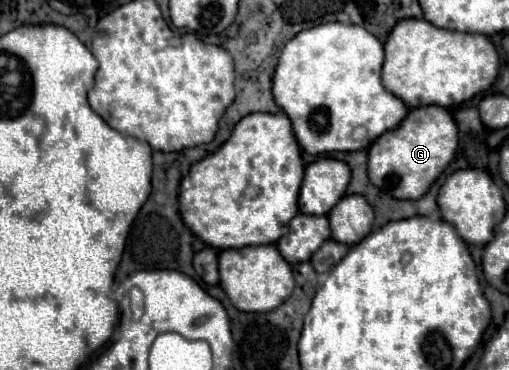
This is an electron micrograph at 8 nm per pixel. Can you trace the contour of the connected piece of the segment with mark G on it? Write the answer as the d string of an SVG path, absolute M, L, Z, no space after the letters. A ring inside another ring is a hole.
M438 105L412 109L398 129L378 137L368 147L368 177L380 191L396 199L420 199L448 167L458 149L458 127L452 115ZM426 175L426 185L424 185Z

